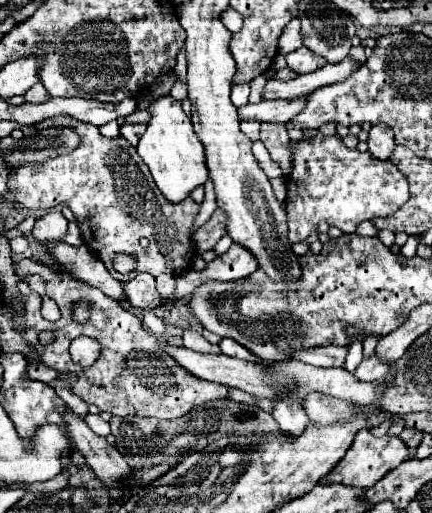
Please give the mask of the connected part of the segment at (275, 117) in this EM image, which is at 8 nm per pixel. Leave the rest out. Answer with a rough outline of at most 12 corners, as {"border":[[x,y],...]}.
{"border":[[306,98],[262,100],[238,108],[242,120],[286,124]]}

